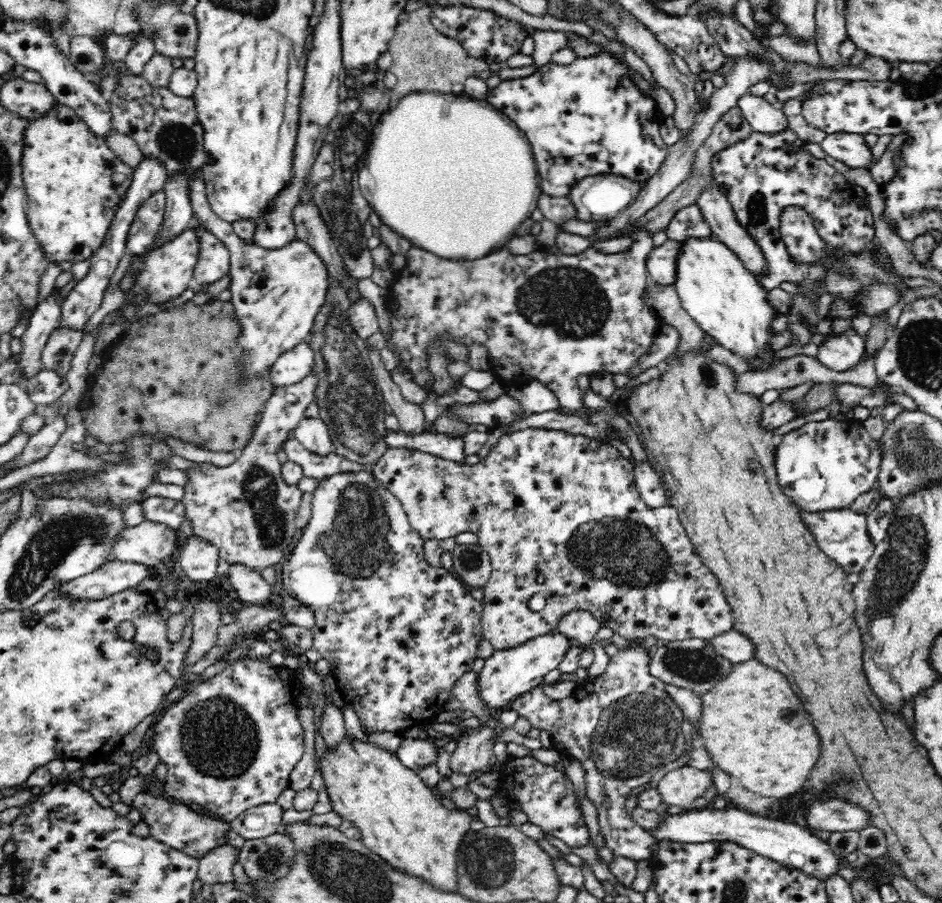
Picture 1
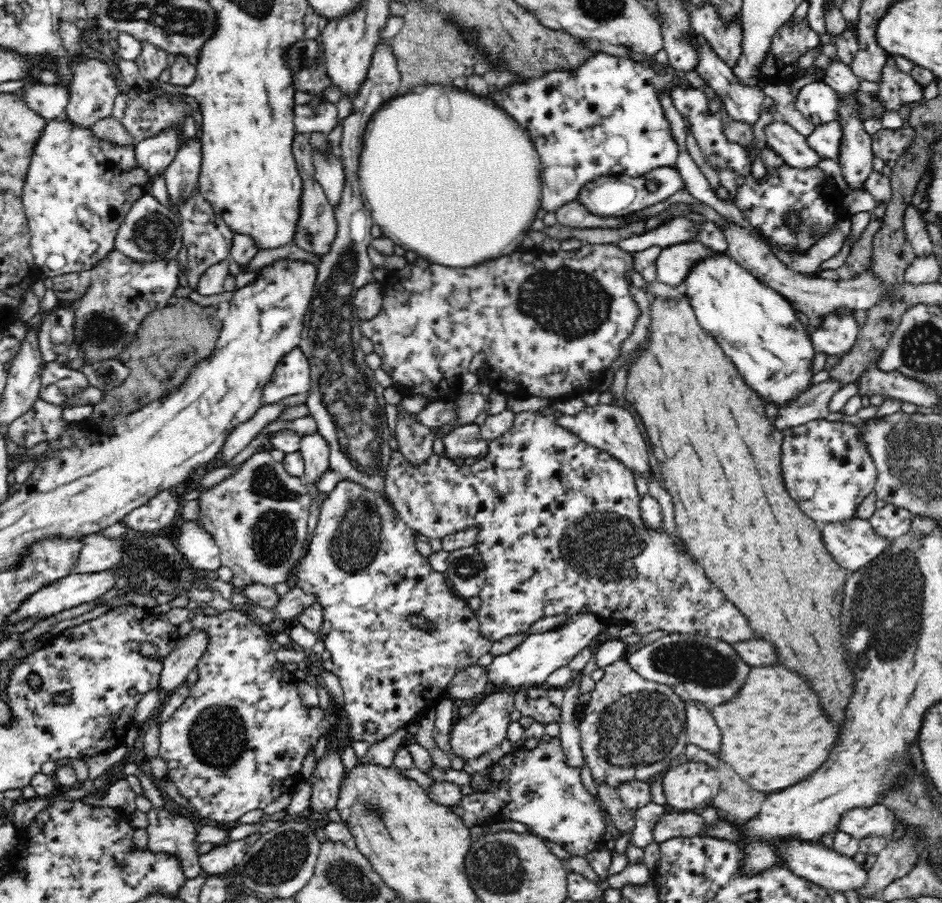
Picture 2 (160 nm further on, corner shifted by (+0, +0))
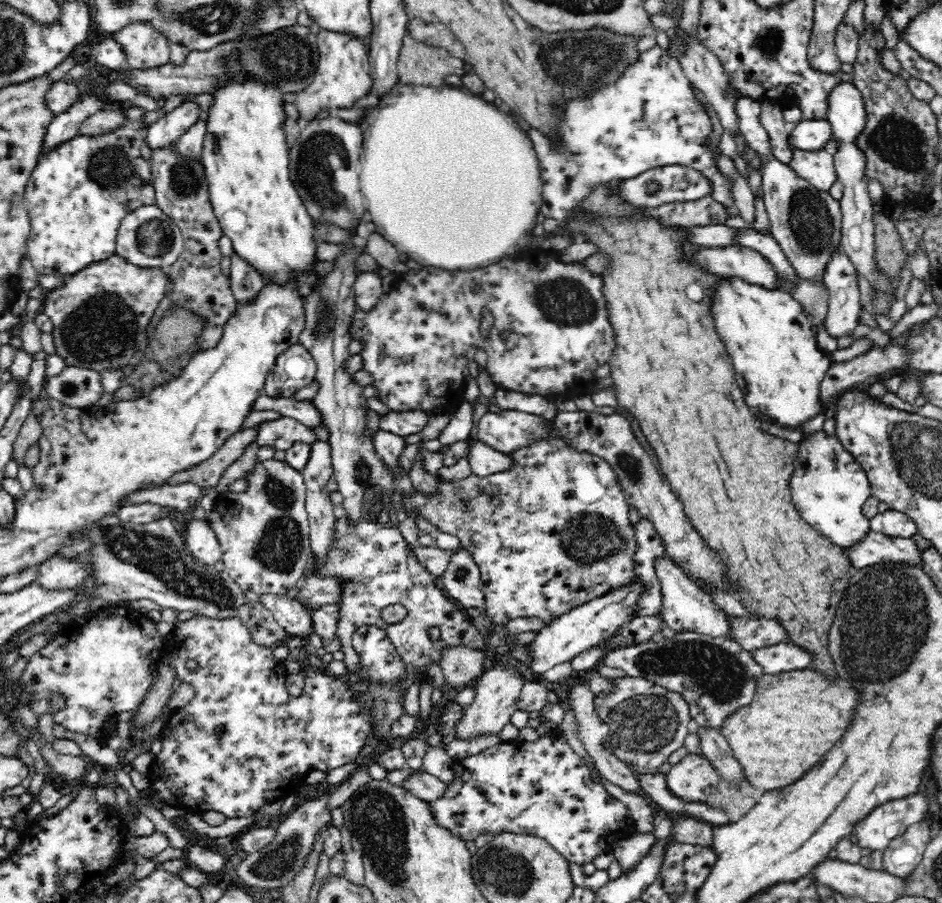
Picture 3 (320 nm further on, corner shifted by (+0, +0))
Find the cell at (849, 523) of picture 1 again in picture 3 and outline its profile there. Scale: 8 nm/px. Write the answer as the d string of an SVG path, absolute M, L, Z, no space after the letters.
M871 528L865 535L849 547L841 547L841 553L851 562L854 568L864 568L868 565L884 563L886 561L902 561L920 566L922 551L916 545L916 540L911 538L889 537L886 534L874 532Z

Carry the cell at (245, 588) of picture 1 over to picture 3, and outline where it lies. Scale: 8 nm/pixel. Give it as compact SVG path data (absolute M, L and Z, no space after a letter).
M266 593L259 601L273 612L274 618L290 635L307 638L313 633L310 609L285 594Z

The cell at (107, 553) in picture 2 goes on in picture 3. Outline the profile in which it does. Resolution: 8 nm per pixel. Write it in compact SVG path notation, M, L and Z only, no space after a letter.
M83 554L60 558L51 556L38 566L38 583L52 589L67 589L78 586L90 576L92 565L84 559Z

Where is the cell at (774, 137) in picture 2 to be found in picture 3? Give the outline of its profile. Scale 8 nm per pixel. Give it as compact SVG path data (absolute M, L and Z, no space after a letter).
M796 147L790 149L792 158L789 165L794 172L818 190L828 191L837 178L832 152L828 149L817 151L800 150Z

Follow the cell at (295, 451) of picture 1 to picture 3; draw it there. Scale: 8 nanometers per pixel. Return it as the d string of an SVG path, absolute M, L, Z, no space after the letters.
M280 417L279 419L266 420L258 425L258 440L268 448L274 450L288 450L296 442L312 444L317 436L311 428L292 418Z

